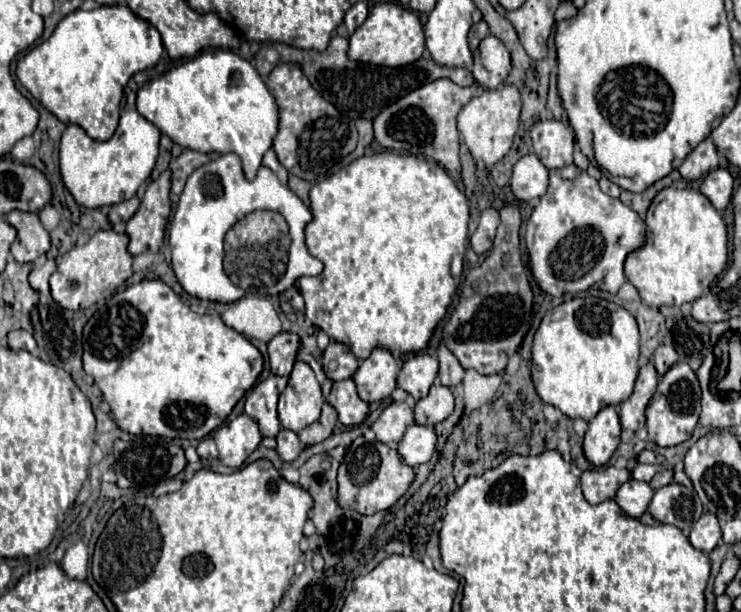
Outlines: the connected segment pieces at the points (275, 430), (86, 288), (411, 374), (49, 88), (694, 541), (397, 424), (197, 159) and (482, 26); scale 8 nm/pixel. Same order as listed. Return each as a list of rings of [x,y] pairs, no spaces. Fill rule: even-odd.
[[[272,374],[247,392],[245,414],[249,414],[259,424],[263,436],[277,436],[281,430],[277,404],[288,380],[289,377]]]
[[[101,230],[93,234],[87,244],[69,250],[61,258],[55,274],[49,280],[53,300],[63,308],[83,310],[99,300],[111,297],[115,288],[121,286],[133,274],[131,270],[133,256],[129,254],[127,244],[129,244],[127,234],[119,234],[115,230]]]
[[[419,352],[405,360],[399,376],[397,376],[397,386],[409,392],[415,400],[427,396],[431,384],[437,378],[437,360],[429,356],[427,352]]]
[[[125,4],[97,6],[91,12],[75,10],[57,24],[49,40],[35,46],[17,62],[17,78],[63,124],[79,124],[93,140],[109,140],[119,124],[119,104],[129,78],[141,70],[153,68],[163,50],[159,30],[133,14]]]
[[[703,514],[693,524],[691,534],[689,534],[691,546],[701,552],[711,552],[717,546],[719,538],[721,538],[721,528],[719,528],[719,522],[713,514]]]
[[[391,402],[373,422],[373,432],[379,442],[399,442],[407,426],[413,424],[413,408],[407,402]]]
[[[187,148],[183,150],[183,154],[181,154],[179,158],[173,158],[171,164],[169,164],[169,168],[171,168],[171,172],[173,172],[173,176],[171,176],[171,182],[173,182],[173,186],[171,186],[171,198],[173,198],[173,200],[179,198],[179,194],[181,194],[183,188],[185,188],[187,178],[191,176],[191,172],[193,172],[195,168],[199,168],[199,166],[211,162],[211,160],[217,160],[217,158],[219,158],[219,156],[217,156],[215,152],[213,152],[213,154],[201,154],[201,152],[187,150]]]
[[[481,20],[479,24],[475,24],[473,28],[471,28],[471,32],[469,32],[469,48],[471,50],[475,50],[477,46],[479,46],[479,42],[485,38],[489,34],[489,30],[487,30],[487,24]]]

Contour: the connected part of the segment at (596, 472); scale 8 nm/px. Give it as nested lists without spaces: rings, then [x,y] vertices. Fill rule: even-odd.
[[[593,468],[581,474],[581,486],[583,496],[589,504],[599,504],[605,500],[615,498],[615,492],[631,478],[631,472],[627,468]]]

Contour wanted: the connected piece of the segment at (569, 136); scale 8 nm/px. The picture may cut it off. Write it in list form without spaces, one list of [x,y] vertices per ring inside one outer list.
[[[541,120],[531,130],[533,148],[547,168],[563,168],[573,164],[573,132],[561,120]]]

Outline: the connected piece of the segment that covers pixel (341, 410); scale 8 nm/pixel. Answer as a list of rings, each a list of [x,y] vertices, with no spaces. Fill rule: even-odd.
[[[351,378],[341,380],[341,382],[333,382],[333,388],[327,396],[327,402],[337,410],[339,422],[345,426],[361,424],[369,412],[369,404],[357,396],[355,382]]]

